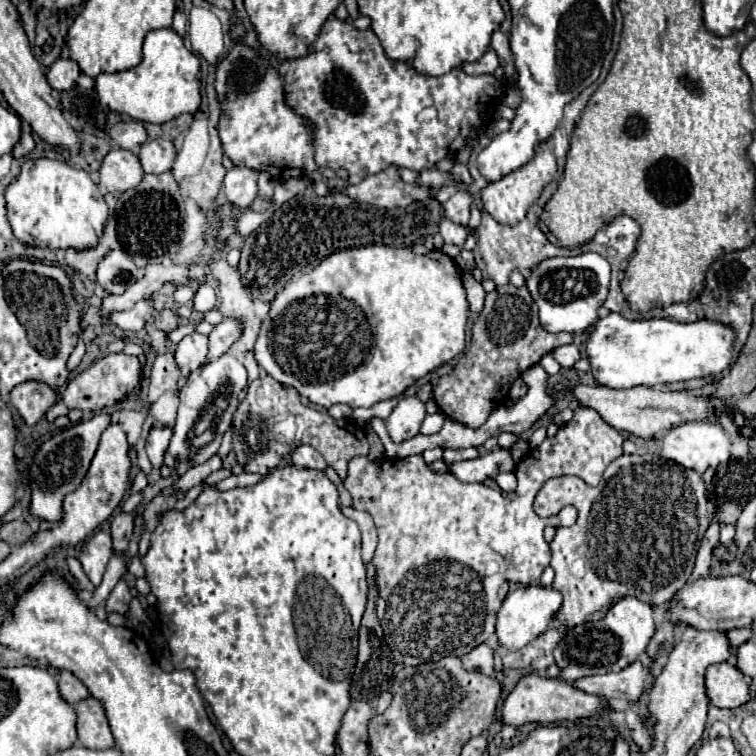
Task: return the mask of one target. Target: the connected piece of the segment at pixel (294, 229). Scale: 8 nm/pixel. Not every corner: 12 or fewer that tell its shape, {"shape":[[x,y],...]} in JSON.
{"shape":[[300,194],[252,232],[240,276],[272,302],[338,248],[412,246],[440,202],[404,210]]}

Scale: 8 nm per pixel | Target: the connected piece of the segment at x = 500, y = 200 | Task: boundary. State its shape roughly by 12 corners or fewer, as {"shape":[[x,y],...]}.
{"shape":[[550,140],[482,188],[484,210],[518,224],[556,174]]}

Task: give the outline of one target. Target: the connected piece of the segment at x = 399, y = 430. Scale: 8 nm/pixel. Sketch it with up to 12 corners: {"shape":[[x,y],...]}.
{"shape":[[400,396],[386,418],[392,440],[416,436],[426,406],[418,396]]}

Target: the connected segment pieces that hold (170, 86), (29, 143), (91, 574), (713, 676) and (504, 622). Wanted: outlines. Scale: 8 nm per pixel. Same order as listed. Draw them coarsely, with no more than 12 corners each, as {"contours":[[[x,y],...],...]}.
{"contours":[[[172,28],[138,66],[98,74],[110,110],[162,124],[200,108],[200,60]],[[30,132],[22,134],[12,156],[22,158],[34,148]],[[108,532],[80,548],[78,560],[94,586],[100,584],[112,558]],[[728,662],[708,666],[708,700],[738,708],[750,700],[746,676]],[[520,586],[496,616],[498,644],[520,650],[562,606],[552,588]]]}

